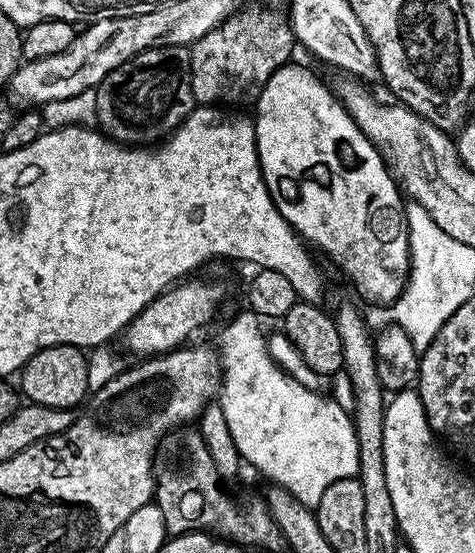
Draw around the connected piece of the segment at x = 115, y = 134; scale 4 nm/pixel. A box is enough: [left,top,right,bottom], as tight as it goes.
[95,47,195,145]

